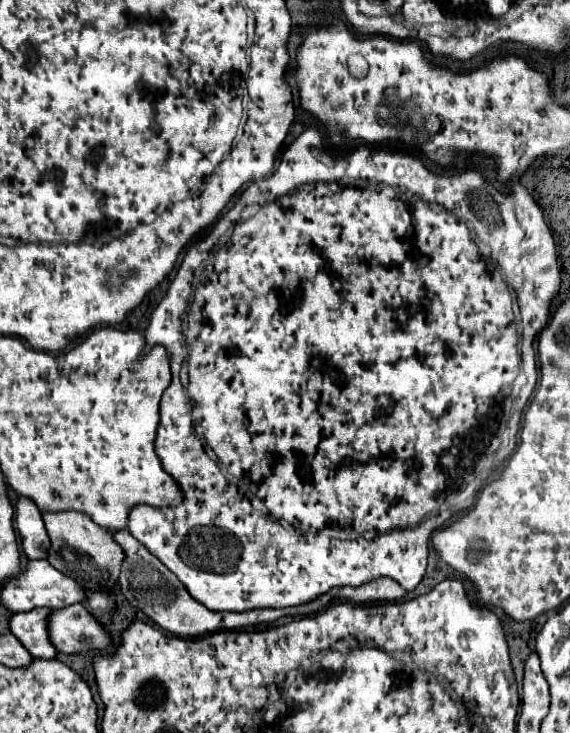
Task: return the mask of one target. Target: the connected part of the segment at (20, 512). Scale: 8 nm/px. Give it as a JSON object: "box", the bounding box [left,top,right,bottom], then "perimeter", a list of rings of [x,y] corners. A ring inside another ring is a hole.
{"box":[16,496,48,560],"perimeter":[[[24,496],[16,500],[16,530],[22,538],[22,550],[30,560],[48,556],[48,534],[42,514],[36,504]]]}

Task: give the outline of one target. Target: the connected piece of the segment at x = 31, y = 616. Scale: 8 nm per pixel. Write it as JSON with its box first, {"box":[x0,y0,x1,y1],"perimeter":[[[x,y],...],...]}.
{"box":[10,608,56,660],"perimeter":[[[34,608],[10,616],[10,632],[34,658],[50,660],[56,656],[56,648],[48,642],[48,630],[44,626],[44,618],[48,618],[48,614],[48,608]]]}

